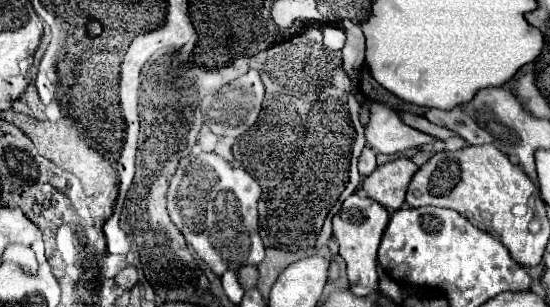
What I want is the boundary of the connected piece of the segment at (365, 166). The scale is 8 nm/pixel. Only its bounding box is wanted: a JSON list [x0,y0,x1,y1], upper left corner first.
[358,146,376,176]

